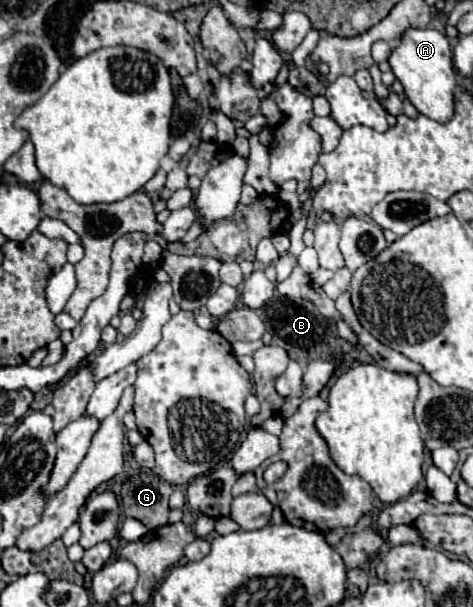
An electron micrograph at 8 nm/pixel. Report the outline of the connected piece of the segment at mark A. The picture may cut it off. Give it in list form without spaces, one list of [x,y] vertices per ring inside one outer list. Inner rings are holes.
[[[408,28],[400,36],[400,44],[392,50],[388,58],[394,76],[404,86],[406,98],[416,106],[416,110],[436,122],[446,122],[454,114],[454,86],[456,72],[452,68],[452,52],[448,38],[438,30]]]

